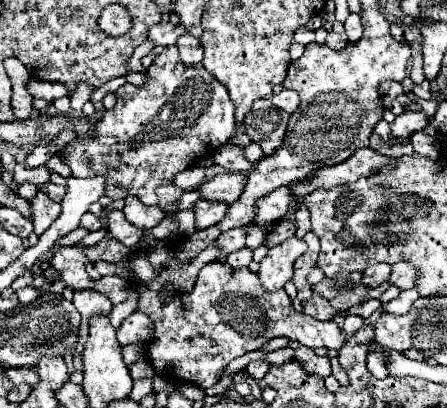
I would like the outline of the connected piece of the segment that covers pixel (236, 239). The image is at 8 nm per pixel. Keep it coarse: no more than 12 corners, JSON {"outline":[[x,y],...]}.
{"outline":[[232,228],[216,240],[226,254],[240,250],[246,240],[246,228]]}

